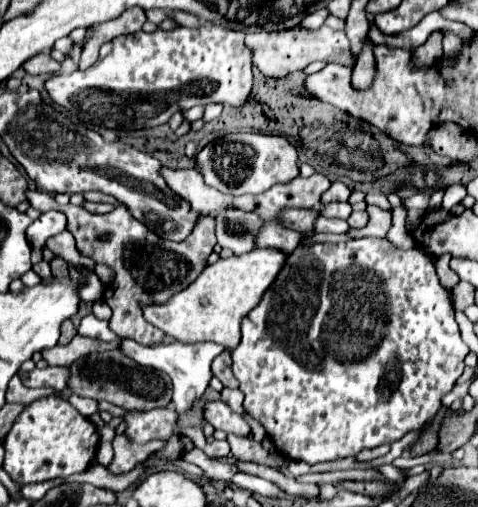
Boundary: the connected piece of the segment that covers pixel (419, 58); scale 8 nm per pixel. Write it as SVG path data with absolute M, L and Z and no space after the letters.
M433 31L429 35L429 39L421 47L417 47L413 51L413 65L429 67L435 61L439 61L441 55L443 55L443 49L441 49L441 31Z

